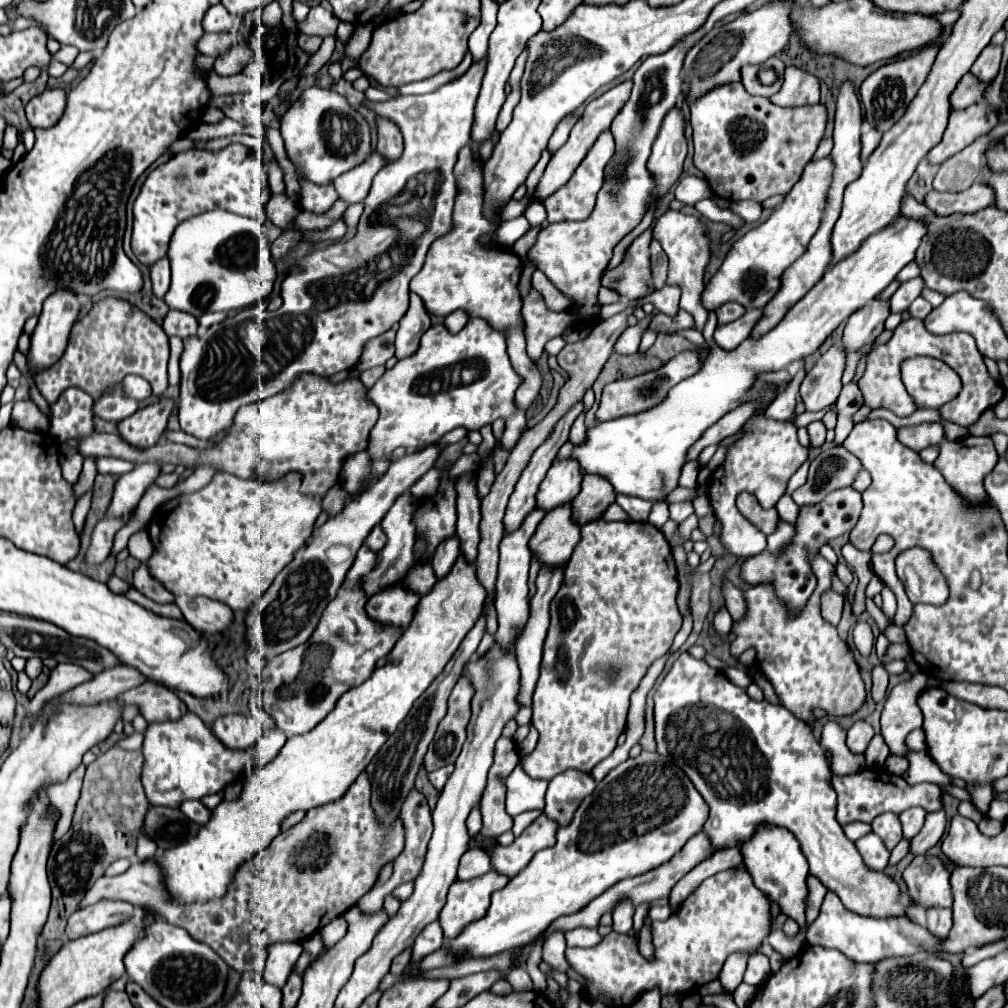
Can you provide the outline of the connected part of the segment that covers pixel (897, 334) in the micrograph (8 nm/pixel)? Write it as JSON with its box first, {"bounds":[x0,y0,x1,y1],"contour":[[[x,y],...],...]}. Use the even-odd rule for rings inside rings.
{"bounds":[858,318,1004,428],"contour":[[[910,318],[906,322],[900,322],[900,326],[894,330],[894,336],[892,336],[890,342],[878,346],[868,356],[866,372],[858,380],[858,386],[860,386],[862,394],[864,394],[864,402],[866,402],[868,408],[884,406],[884,408],[892,410],[898,416],[908,416],[908,414],[912,414],[916,410],[914,402],[910,400],[910,396],[908,396],[908,392],[906,392],[906,388],[904,388],[904,384],[900,380],[900,362],[910,358],[910,356],[932,356],[932,358],[944,360],[950,368],[954,368],[960,374],[964,386],[962,386],[960,394],[952,402],[948,402],[948,404],[944,404],[944,408],[940,408],[940,414],[942,414],[944,420],[950,420],[950,422],[960,424],[964,428],[974,426],[986,408],[990,408],[990,406],[994,406],[994,404],[998,404],[1002,400],[1004,388],[996,380],[990,382],[984,358],[978,352],[976,342],[974,342],[974,338],[970,334],[954,332],[954,334],[946,334],[946,336],[934,336],[934,334],[926,332],[922,320]]]}

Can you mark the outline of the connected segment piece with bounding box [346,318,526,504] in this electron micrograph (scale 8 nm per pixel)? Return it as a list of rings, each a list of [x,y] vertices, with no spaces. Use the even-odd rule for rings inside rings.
[[[480,318],[468,320],[464,330],[450,334],[444,324],[432,326],[424,332],[416,354],[398,360],[384,376],[368,390],[368,400],[378,408],[380,418],[374,424],[366,452],[372,458],[372,480],[366,482],[356,494],[350,494],[346,504],[362,496],[370,484],[388,470],[394,448],[404,446],[414,452],[420,446],[438,442],[446,432],[464,426],[480,430],[496,418],[506,420],[502,436],[504,450],[512,450],[526,430],[524,412],[514,406],[514,392],[520,386],[520,376],[514,372],[506,352],[504,334],[494,330]]]

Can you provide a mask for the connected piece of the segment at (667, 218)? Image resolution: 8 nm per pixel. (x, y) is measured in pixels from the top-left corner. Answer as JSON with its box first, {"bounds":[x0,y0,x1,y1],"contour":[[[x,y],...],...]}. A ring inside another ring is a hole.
{"bounds":[652,210,710,332],"contour":[[[668,210],[656,220],[652,230],[654,230],[654,238],[662,244],[664,252],[668,254],[668,260],[670,260],[666,284],[678,284],[682,288],[680,308],[694,316],[694,322],[696,322],[694,328],[702,332],[708,312],[704,312],[704,306],[700,306],[700,292],[704,292],[702,276],[704,276],[704,268],[710,260],[710,248],[708,248],[708,238],[704,236],[704,226],[694,216],[682,214],[678,210]]]}

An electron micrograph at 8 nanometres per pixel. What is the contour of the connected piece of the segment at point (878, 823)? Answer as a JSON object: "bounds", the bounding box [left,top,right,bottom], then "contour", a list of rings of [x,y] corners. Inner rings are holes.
{"bounds":[872,812,902,850],"contour":[[[886,812],[880,814],[874,822],[872,822],[872,832],[878,834],[886,848],[892,850],[900,840],[902,840],[902,832],[900,832],[900,818],[894,812]]]}

